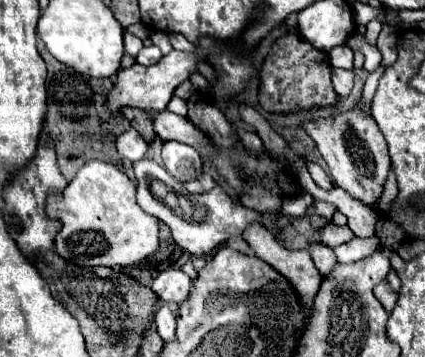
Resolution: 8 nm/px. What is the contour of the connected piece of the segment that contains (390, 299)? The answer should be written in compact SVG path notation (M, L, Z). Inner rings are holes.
M382 281L376 285L373 292L376 298L380 301L380 303L387 311L393 310L398 295L394 290L392 290L392 288L390 288L390 286L388 286L388 283L386 281Z

